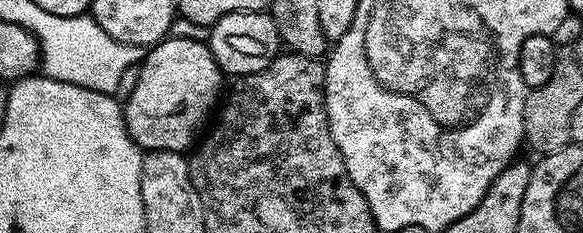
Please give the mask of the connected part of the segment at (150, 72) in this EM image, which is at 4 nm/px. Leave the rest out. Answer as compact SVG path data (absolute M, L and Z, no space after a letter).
M177 36L165 38L147 49L135 76L136 85L133 86L132 93L128 96L128 104L126 100L123 105L124 124L128 127L128 133L132 135L133 142L142 150L150 152L187 153L197 143L201 133L205 131L221 99L220 83L226 80L225 73L221 72L218 62L212 56L211 48L205 42L194 42L190 38L178 38Z

